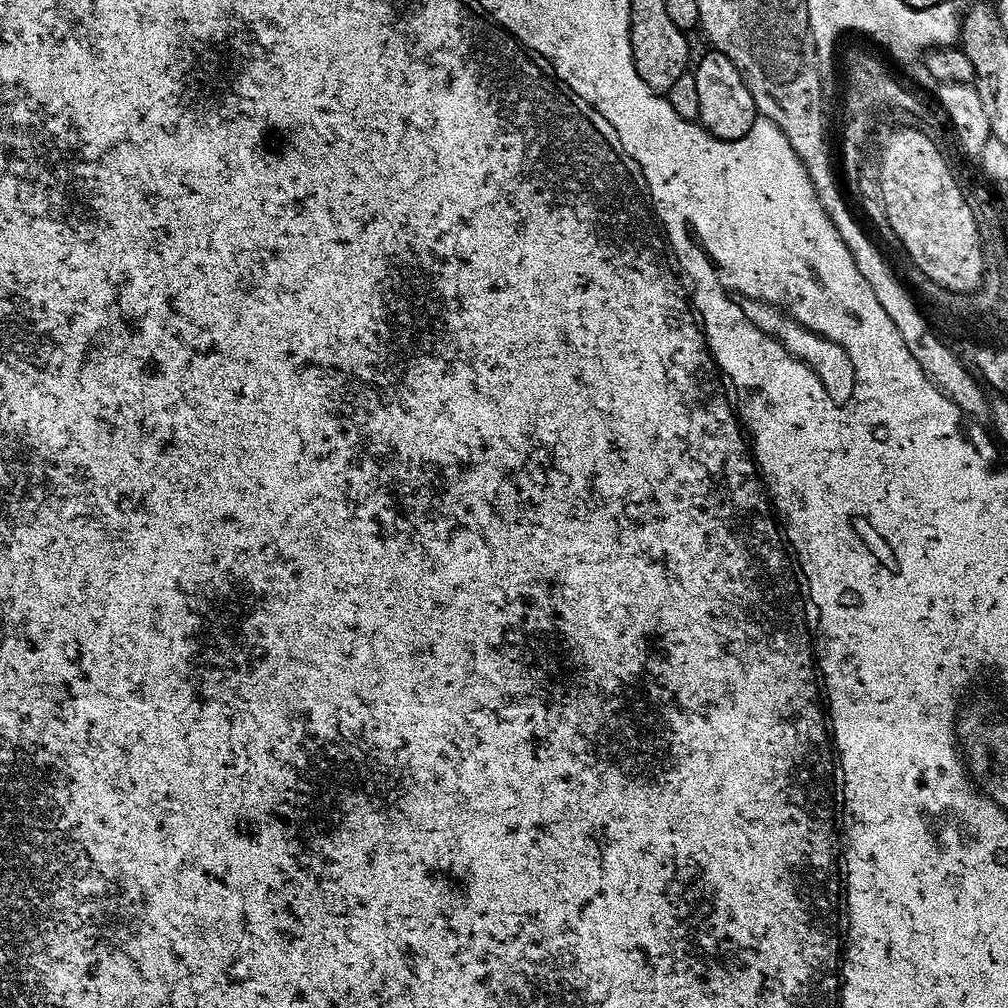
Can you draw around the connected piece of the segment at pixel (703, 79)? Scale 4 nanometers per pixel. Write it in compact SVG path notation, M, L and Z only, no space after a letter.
M708 50L696 68L694 64L694 75L698 86L698 120L702 127L720 140L737 140L749 135L758 118L756 103L734 62L730 62L726 54Z

